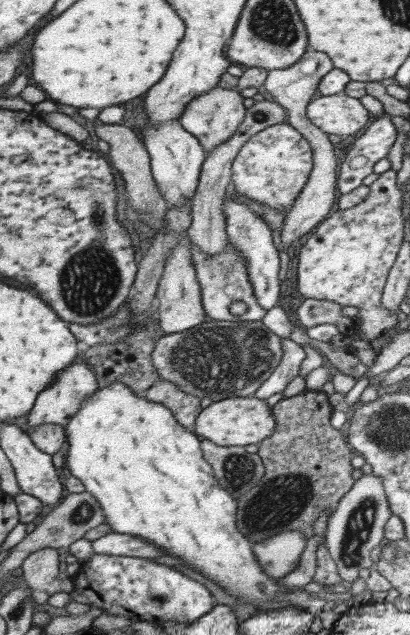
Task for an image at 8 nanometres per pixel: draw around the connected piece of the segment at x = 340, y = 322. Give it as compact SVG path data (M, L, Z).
M304 299L295 310L297 322L303 328L317 326L318 324L332 324L337 327L339 333L344 333L354 323L358 324L358 315L353 317L343 317L340 310L343 306L330 300Z

